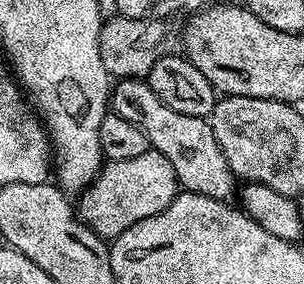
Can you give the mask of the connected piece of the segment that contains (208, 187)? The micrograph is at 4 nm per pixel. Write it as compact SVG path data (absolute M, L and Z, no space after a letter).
M120 79L113 84L112 111L113 114L132 121L132 125L144 132L151 148L164 153L164 157L172 161L172 169L176 169L178 185L182 191L200 193L204 197L223 201L233 200L233 195L235 198L236 177L220 145L216 145L216 137L209 122L203 116L176 113L176 109L164 105L164 101L152 93L149 82L141 79Z

